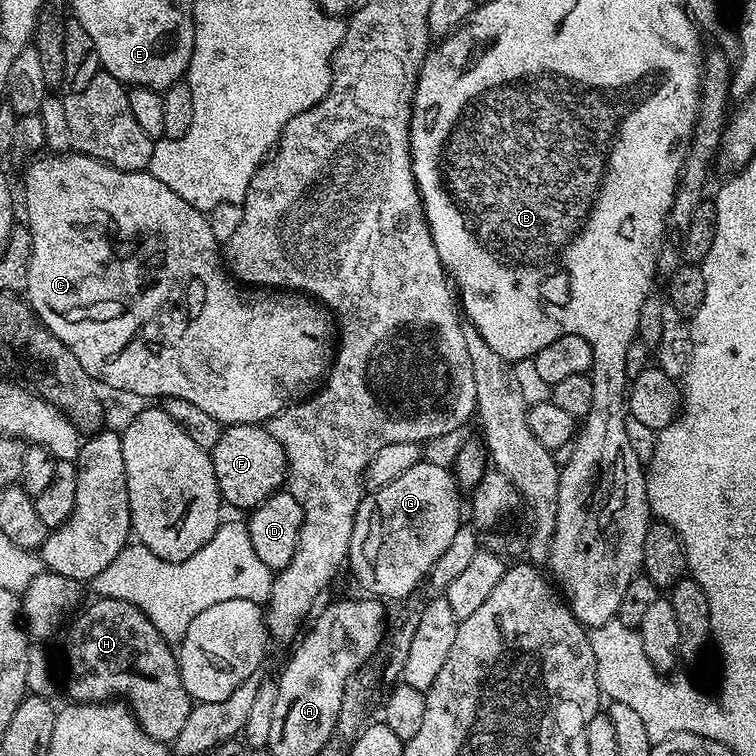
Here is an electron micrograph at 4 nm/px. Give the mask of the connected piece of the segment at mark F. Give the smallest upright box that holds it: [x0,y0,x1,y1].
[210,424,288,510]

